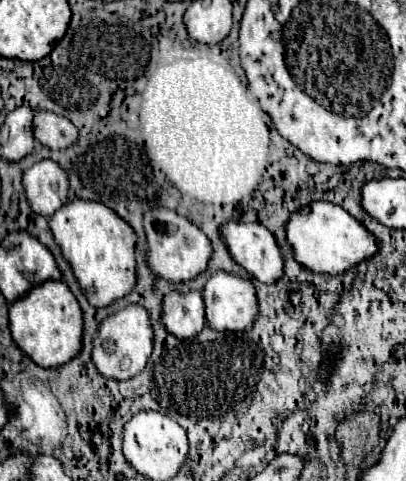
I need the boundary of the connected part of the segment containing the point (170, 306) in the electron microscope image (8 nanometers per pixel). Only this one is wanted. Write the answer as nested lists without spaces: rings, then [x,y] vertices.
[[[197,290],[171,292],[163,300],[163,324],[177,338],[193,338],[207,326],[205,300]]]

